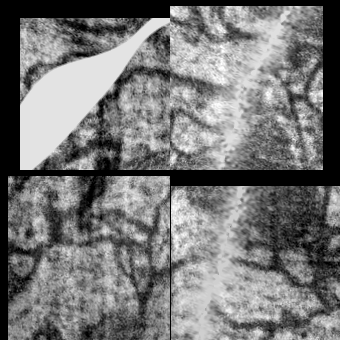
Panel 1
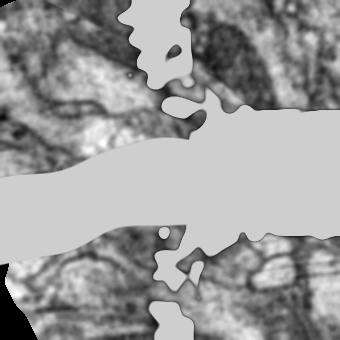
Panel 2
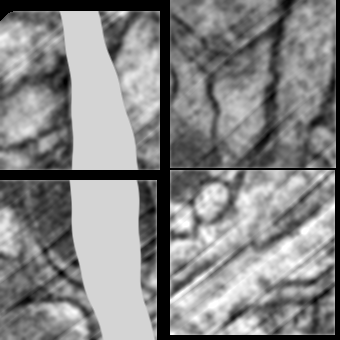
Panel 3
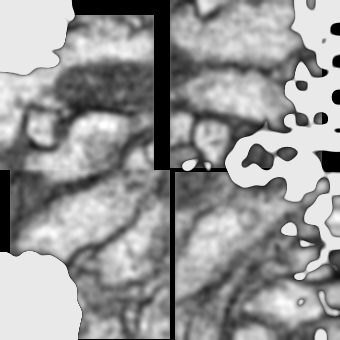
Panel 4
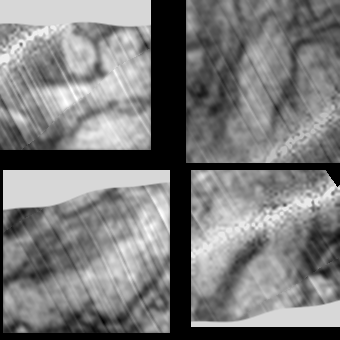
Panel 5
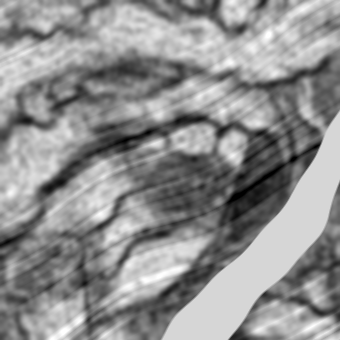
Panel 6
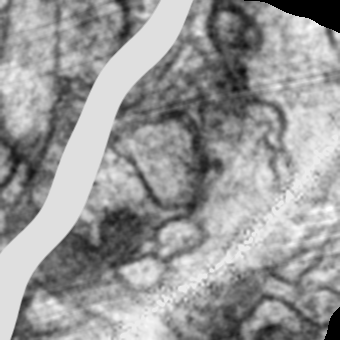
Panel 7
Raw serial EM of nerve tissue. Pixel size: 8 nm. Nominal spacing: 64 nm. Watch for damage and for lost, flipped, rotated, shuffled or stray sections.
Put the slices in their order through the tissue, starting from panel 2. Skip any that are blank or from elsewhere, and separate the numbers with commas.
2, 4, 5, 6, 3, 1, 7

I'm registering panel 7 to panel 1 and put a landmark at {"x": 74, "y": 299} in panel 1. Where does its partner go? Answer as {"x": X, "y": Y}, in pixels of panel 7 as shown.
{"x": 76, "y": 17}

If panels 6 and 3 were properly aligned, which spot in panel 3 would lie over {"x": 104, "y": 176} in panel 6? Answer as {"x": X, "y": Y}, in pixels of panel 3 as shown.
{"x": 242, "y": 120}

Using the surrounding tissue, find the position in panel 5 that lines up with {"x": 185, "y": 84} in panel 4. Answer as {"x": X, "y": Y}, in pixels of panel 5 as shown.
{"x": 13, "y": 256}

